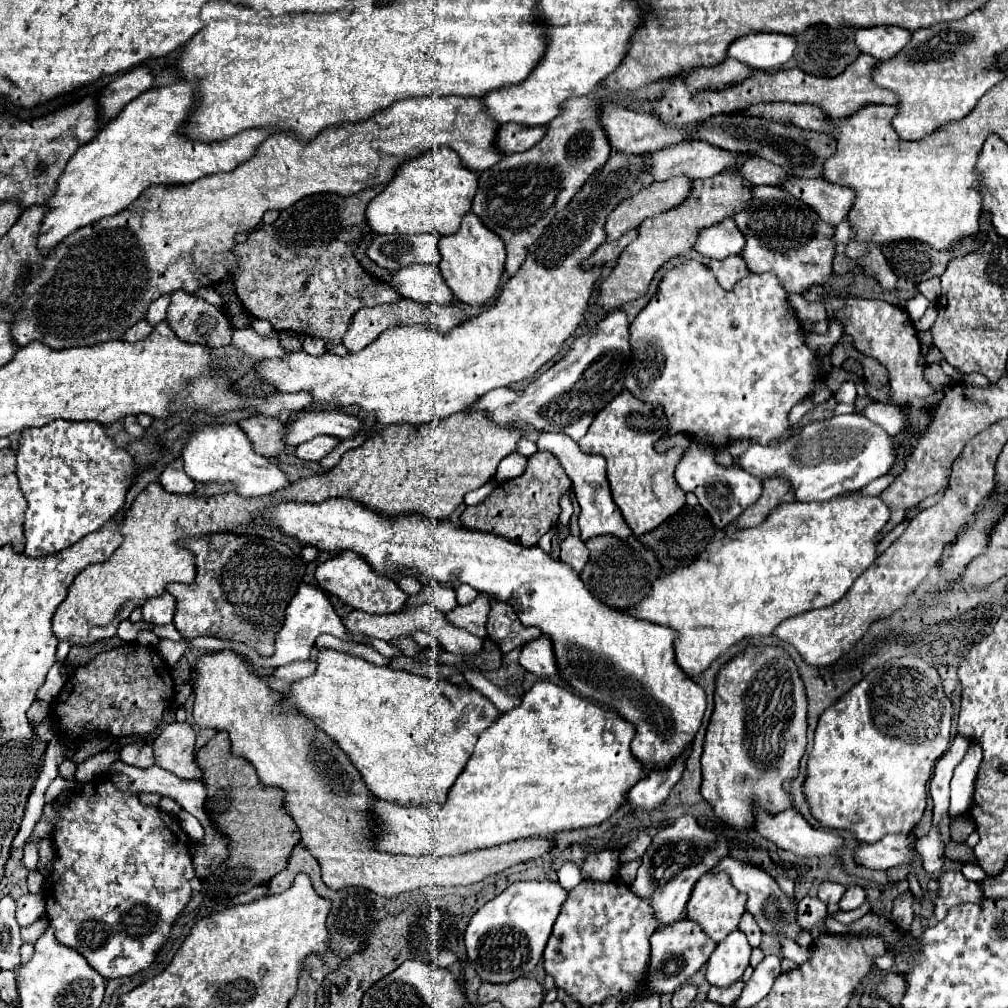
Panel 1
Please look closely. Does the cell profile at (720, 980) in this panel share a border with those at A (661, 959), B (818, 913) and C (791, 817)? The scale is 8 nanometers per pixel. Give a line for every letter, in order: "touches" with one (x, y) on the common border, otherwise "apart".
A: touches (710, 954)
B: apart
C: apart

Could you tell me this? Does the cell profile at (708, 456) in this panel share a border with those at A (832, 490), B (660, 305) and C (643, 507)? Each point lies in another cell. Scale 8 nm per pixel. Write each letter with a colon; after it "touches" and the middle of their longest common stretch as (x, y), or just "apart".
A: touches (749, 472)
B: touches (703, 442)
C: touches (675, 478)

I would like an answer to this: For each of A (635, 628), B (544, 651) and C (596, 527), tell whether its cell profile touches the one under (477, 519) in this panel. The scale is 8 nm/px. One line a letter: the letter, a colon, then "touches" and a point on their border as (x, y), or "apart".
A: touches (497, 535)
B: apart
C: touches (559, 463)

